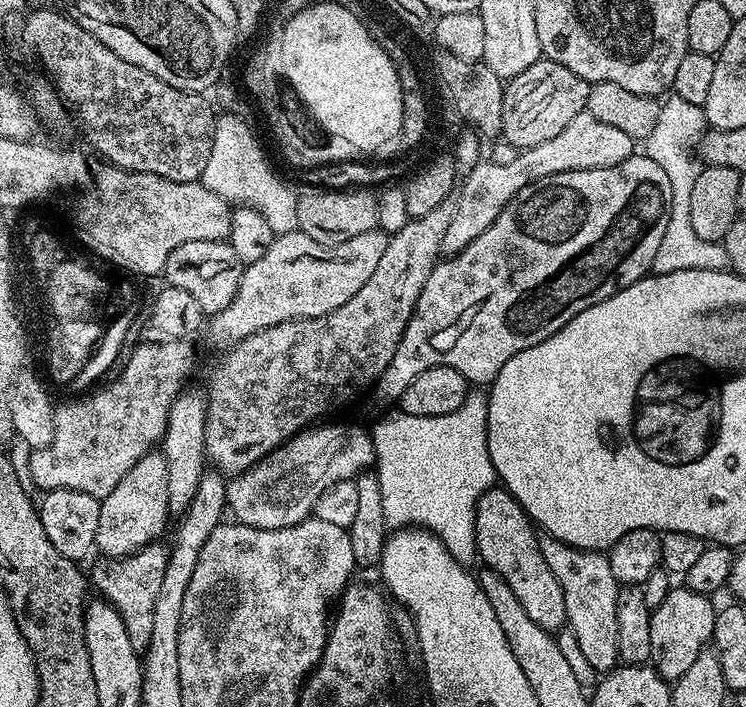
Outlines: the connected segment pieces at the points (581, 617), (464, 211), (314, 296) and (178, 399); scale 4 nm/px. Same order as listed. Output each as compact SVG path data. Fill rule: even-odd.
M547 534L539 537L542 558L546 558L546 566L550 566L550 574L558 578L558 586L562 586L562 598L566 598L566 628L578 638L578 646L582 655L594 666L597 674L607 674L617 667L618 654L618 594L621 585L617 584L614 573L610 571L610 562L604 552L587 552L581 548L571 548L561 540Z
M585 110L566 125L566 130L562 130L562 134L549 138L546 142L538 142L538 146L517 151L514 162L475 164L459 185L450 226L446 226L446 234L442 234L441 253L445 257L450 257L466 250L466 246L470 246L470 242L474 242L474 238L478 238L478 234L482 234L494 222L494 218L502 214L502 210L515 198L518 190L525 188L527 184L563 172L618 166L618 162L626 162L626 158L633 154L634 141L630 134L625 134L606 122L598 122L598 118L594 118Z
M299 230L276 236L270 250L241 271L238 292L230 306L207 321L209 342L235 346L258 330L287 320L318 318L346 306L378 270L388 238L389 233L379 230L358 234L341 244L316 244L314 238Z
M190 388L181 390L174 398L162 441L162 451L166 458L168 510L176 518L183 516L184 511L190 506L190 502L194 502L194 493L198 490L198 482L202 480L206 471L204 431L206 430L208 401L201 389L199 392L196 388Z

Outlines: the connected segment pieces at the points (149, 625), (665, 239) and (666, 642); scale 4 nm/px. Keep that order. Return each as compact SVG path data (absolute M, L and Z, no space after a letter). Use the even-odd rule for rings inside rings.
M163 543L147 544L129 556L105 556L100 560L93 559L90 584L99 595L122 618L122 626L126 626L126 638L130 638L130 646L138 653L145 653L150 646L150 634L154 634L154 602L158 598L158 590L162 586L162 574L166 570L169 549Z
M672 94L661 103L658 110L658 123L654 126L654 130L650 130L648 139L643 141L643 155L649 156L651 160L658 162L658 166L662 166L662 170L666 170L666 178L670 178L672 191L666 234L662 234L661 245L658 246L651 267L654 274L668 274L673 273L674 270L686 269L723 271L727 267L728 259L723 245L719 241L712 243L699 238L698 234L694 234L694 226L690 226L690 193L702 167L697 153L696 156L692 153L692 147L695 144L697 147L701 143L705 131L703 107L694 102L685 102Z
M673 586L668 591L662 606L651 612L650 622L650 650L656 672L663 680L674 682L686 674L686 669L694 663L694 658L705 651L711 641L717 609L707 595L695 592L686 586Z

